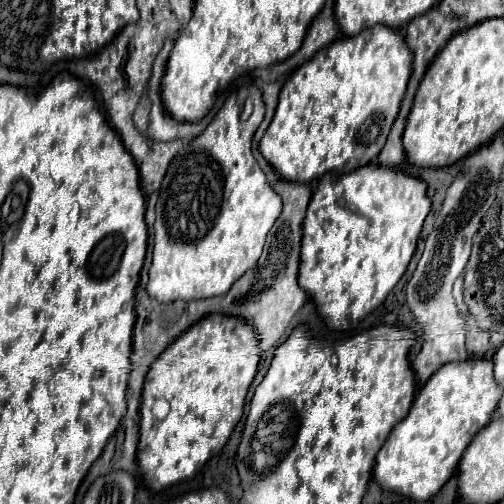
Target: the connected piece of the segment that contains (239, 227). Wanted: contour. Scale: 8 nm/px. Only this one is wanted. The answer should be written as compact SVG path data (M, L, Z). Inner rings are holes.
M243 86L231 92L215 114L211 124L173 160L163 178L157 202L157 220L155 220L155 248L153 264L149 268L147 292L159 302L173 300L201 300L225 294L235 280L239 280L249 268L253 268L261 256L265 236L281 214L281 198L269 186L263 170L253 158L251 140L263 122L265 104L261 90L257 86ZM251 98L253 110L241 120L243 102Z

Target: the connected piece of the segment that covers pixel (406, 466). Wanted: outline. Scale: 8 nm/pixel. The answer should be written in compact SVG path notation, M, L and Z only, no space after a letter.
M469 358L463 362L449 362L441 366L429 382L421 388L419 396L415 398L409 414L393 428L389 438L385 440L383 448L377 454L373 476L381 488L407 496L411 500L429 500L435 496L441 486L455 474L459 460L475 438L475 434L485 428L497 410L501 398L501 386L493 378L493 360L491 358Z

